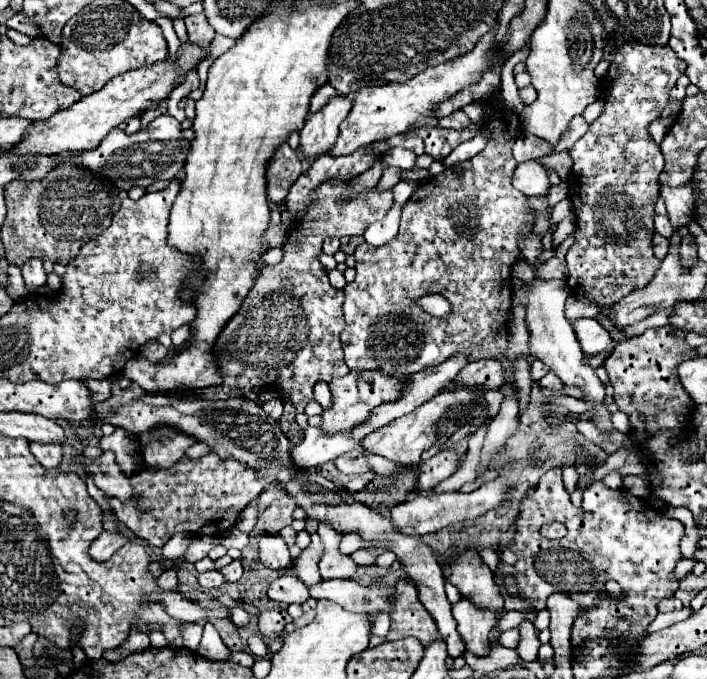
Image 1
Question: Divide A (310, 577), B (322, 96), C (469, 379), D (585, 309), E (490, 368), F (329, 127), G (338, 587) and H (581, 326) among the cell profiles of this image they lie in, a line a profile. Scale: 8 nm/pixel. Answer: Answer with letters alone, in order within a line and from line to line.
A
B
C E
D
F
G
H

